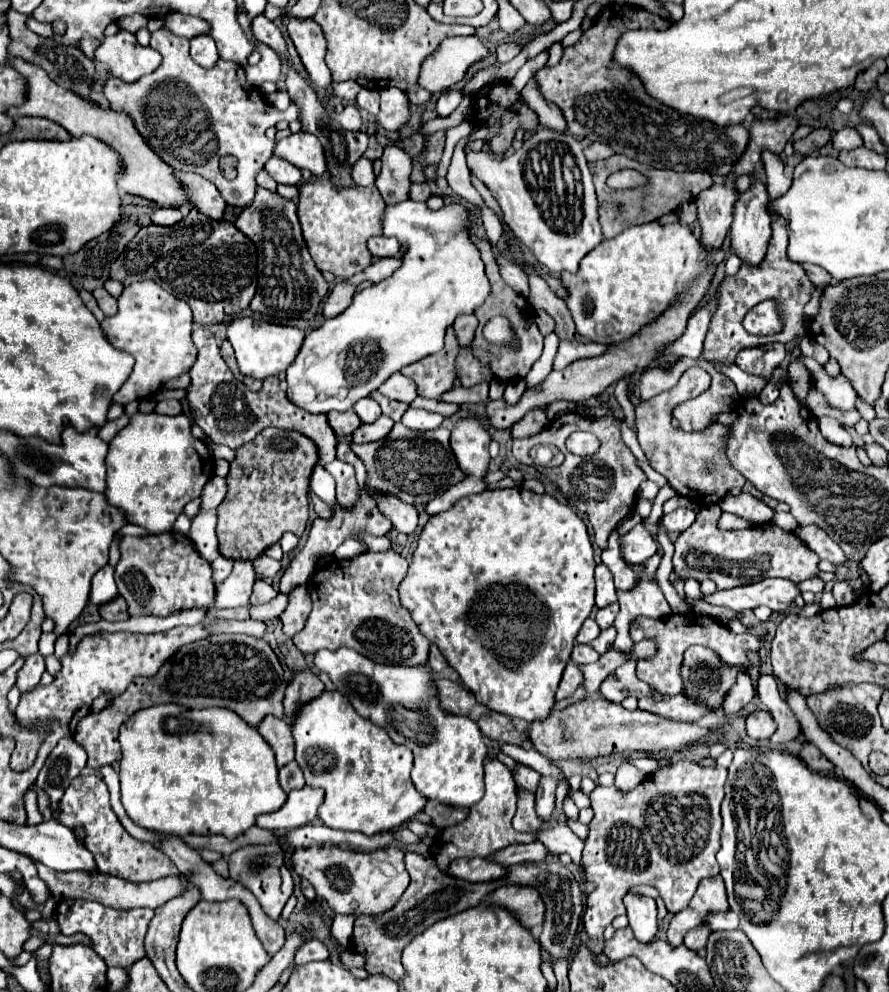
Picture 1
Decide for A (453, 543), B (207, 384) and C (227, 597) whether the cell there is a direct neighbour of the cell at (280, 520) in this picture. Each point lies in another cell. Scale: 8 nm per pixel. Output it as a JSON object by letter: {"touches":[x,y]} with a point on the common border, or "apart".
{"A":"apart","B":{"touches":[286,429]},"C":{"touches":[243,559]}}

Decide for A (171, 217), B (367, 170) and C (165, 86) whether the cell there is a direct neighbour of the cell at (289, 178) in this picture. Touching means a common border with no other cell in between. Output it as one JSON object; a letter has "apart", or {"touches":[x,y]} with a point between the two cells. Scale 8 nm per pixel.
{"A":"apart","B":"apart","C":{"touches":[267,162]}}

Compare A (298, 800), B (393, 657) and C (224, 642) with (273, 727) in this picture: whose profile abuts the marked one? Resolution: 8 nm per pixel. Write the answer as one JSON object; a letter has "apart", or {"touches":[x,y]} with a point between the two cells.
{"A":"apart","B":"apart","C":{"touches":[268,715]}}

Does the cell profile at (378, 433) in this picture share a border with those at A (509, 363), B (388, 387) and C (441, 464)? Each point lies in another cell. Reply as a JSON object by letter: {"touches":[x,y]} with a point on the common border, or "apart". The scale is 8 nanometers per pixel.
{"A":"apart","B":"apart","C":{"touches":[374,441]}}

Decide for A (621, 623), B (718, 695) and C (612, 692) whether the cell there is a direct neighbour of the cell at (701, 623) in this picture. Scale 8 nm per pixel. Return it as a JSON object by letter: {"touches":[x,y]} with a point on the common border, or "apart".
{"A":{"touches":[645,617]},"B":{"touches":[713,651]},"C":{"touches":[642,679]}}

